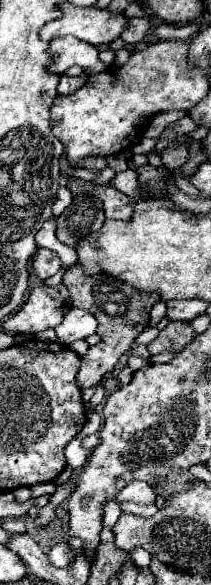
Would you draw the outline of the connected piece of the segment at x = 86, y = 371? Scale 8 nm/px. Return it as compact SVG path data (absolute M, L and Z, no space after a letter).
M72 265L66 271L64 285L70 291L72 305L90 311L96 317L96 321L98 321L96 333L100 335L100 343L90 347L88 353L82 357L82 365L80 365L80 371L78 371L78 377L76 377L78 385L84 389L84 387L92 387L92 385L100 383L104 373L112 371L116 367L118 359L126 351L132 349L134 339L148 327L150 309L160 297L156 293L152 293L152 295L140 293L140 291L132 289L130 285L124 285L122 281L116 281L114 277L108 277L108 275L84 277L82 269L78 265Z

